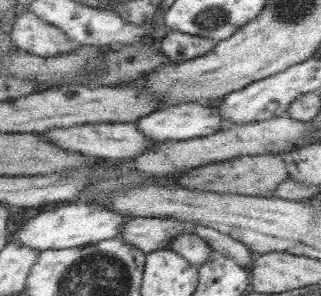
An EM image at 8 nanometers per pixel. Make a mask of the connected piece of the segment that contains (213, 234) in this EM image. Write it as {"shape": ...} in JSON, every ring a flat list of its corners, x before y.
{"shape":[[195,225,194,233,198,237,201,237,201,239,205,241,207,247,214,253,220,255,225,254,233,258,233,260,243,268,251,267,254,257,251,255,251,251,249,251,243,243,236,241,215,229,211,229,211,227]]}

